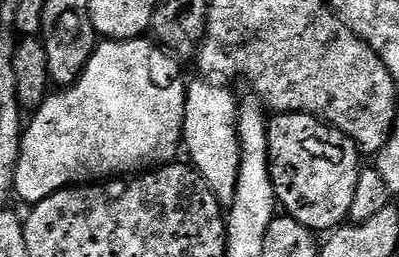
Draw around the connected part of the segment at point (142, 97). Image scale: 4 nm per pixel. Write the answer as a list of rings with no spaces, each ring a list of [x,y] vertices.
[[[153,36],[137,40],[128,40],[126,38],[111,38],[109,40],[103,49],[100,47],[94,53],[90,63],[87,64],[74,83],[53,91],[55,93],[48,98],[47,105],[36,114],[31,128],[29,124],[29,127],[24,131],[19,185],[21,186],[23,200],[26,203],[31,203],[31,206],[44,204],[53,198],[57,198],[63,192],[69,192],[77,188],[101,184],[118,184],[130,181],[132,178],[143,178],[148,174],[168,172],[171,168],[180,167],[188,159],[190,135],[187,133],[187,127],[191,123],[191,113],[189,111],[189,96],[187,100],[187,84],[183,80],[183,72],[179,64],[181,62],[172,53],[165,50],[162,43]]]

